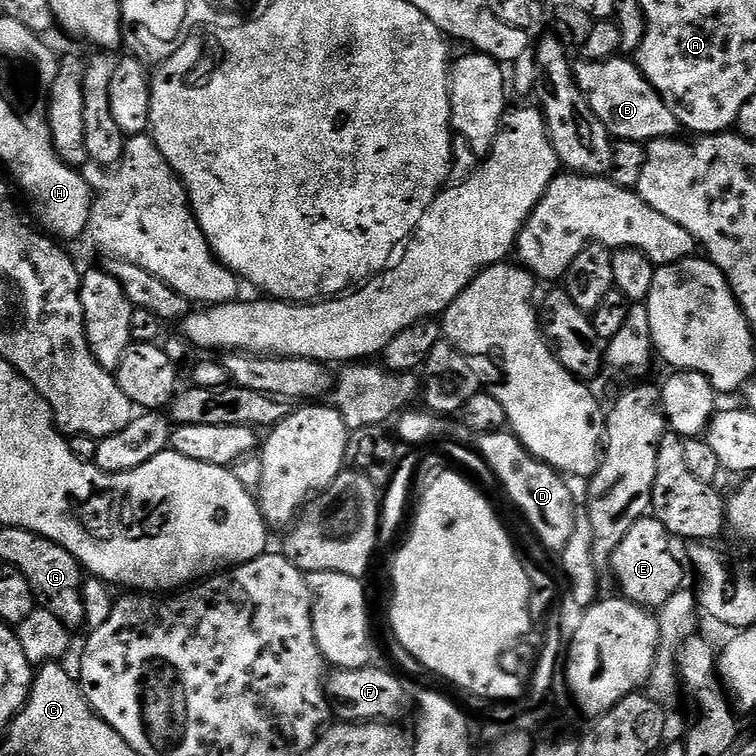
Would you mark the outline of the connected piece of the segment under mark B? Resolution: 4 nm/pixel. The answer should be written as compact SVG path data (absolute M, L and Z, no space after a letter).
M617 54L606 60L581 59L579 63L574 68L576 84L589 103L590 110L612 138L644 144L650 140L676 136L681 131L680 123L674 118L670 106L666 106L658 90L650 86L635 59Z

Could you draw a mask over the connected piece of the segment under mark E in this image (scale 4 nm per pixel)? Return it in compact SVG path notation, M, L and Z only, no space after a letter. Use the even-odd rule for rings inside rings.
M649 514L644 516L618 542L610 561L612 572L620 583L620 588L625 597L636 604L649 610L659 610L664 603L681 589L680 579L684 572L681 561L676 560L670 552L670 537L668 531L658 522L656 517Z

